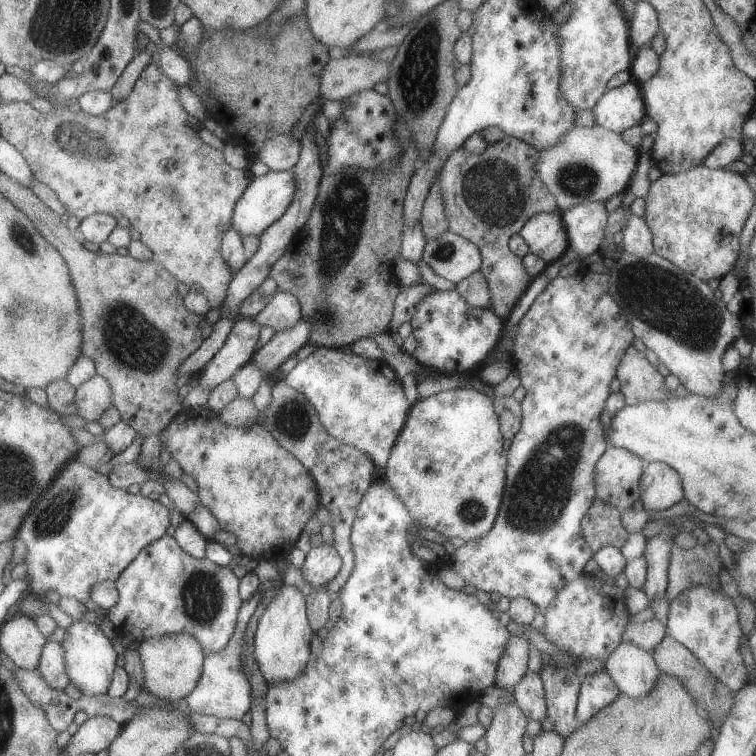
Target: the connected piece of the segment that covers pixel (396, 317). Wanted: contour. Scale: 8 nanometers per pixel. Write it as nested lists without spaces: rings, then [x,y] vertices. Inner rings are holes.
[[[422,280],[417,284],[413,284],[413,286],[409,286],[409,288],[403,288],[401,286],[394,301],[393,315],[391,316],[389,324],[388,332],[392,338],[394,337],[394,334],[396,334],[396,329],[403,322],[411,321],[411,318],[415,315],[418,301],[431,295],[432,290],[433,289]]]

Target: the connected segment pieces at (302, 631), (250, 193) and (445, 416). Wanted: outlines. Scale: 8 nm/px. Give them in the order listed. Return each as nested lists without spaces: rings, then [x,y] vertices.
[[[283,584],[259,616],[254,633],[254,658],[268,684],[271,681],[296,678],[306,668],[310,658],[309,642],[313,631],[307,621],[304,598],[297,588]]]
[[[291,170],[267,171],[264,175],[252,177],[233,206],[230,227],[239,234],[239,238],[248,235],[259,236],[265,228],[283,216],[293,198],[293,192],[295,192],[295,177]]]
[[[456,388],[447,390],[438,394],[433,394],[428,398],[419,398],[415,404],[410,406],[408,416],[395,440],[393,448],[391,448],[390,456],[388,457],[385,466],[385,481],[391,486],[394,494],[401,500],[409,515],[423,529],[433,530],[448,539],[460,538],[463,541],[471,541],[484,535],[487,535],[489,530],[492,530],[497,512],[499,511],[501,500],[504,494],[504,477],[506,466],[506,452],[503,450],[503,438],[501,437],[500,425],[497,419],[497,414],[494,412],[492,398],[473,390],[473,388]]]

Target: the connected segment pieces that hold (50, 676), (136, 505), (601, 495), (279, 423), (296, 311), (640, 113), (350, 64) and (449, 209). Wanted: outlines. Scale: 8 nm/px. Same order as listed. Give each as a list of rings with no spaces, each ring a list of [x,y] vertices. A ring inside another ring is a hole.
[[[47,640],[40,653],[40,660],[36,670],[50,688],[59,691],[68,686],[69,680],[65,673],[64,651],[59,642]]]
[[[76,458],[67,461],[64,466],[59,470],[58,474],[49,482],[48,486],[41,492],[40,498],[35,501],[35,506],[26,513],[26,516],[22,519],[21,525],[16,531],[15,537],[19,539],[23,545],[25,545],[25,557],[23,563],[27,566],[25,570],[25,578],[27,592],[35,597],[45,595],[50,590],[56,592],[59,597],[71,597],[78,603],[87,603],[90,599],[90,591],[94,585],[97,585],[100,581],[114,582],[121,572],[133,561],[133,558],[150,543],[156,542],[159,538],[165,535],[165,530],[170,525],[169,522],[169,510],[163,507],[158,500],[149,500],[149,498],[143,498],[139,493],[137,495],[129,494],[125,489],[115,489],[110,486],[108,482],[108,476],[103,474],[97,474],[95,469],[89,469],[82,463],[79,463]]]
[[[618,447],[608,448],[597,460],[594,469],[596,498],[620,512],[640,498],[639,482],[646,463],[635,454]]]
[[[283,380],[272,382],[271,402],[267,404],[263,414],[265,422],[262,427],[269,432],[282,450],[289,452],[307,470],[318,492],[319,507],[325,507],[329,512],[334,548],[342,561],[337,575],[326,585],[327,593],[333,598],[346,582],[354,564],[350,531],[357,504],[373,482],[373,462],[367,454],[330,438],[319,423],[314,407],[303,394],[290,388]]]
[[[279,290],[262,310],[250,317],[253,322],[257,322],[260,326],[273,328],[275,332],[293,328],[301,319],[298,298]]]
[[[634,80],[607,89],[592,107],[594,124],[613,133],[621,133],[645,120],[640,84]]]
[[[371,54],[329,60],[319,76],[318,96],[341,102],[361,90],[373,89],[389,74],[390,63],[376,60]]]
[[[505,136],[501,141],[487,143],[487,147],[480,154],[470,154],[462,147],[456,149],[443,164],[436,180],[448,230],[477,246],[481,256],[480,272],[487,282],[490,293],[490,308],[502,320],[509,315],[511,308],[528,288],[531,280],[523,269],[521,259],[509,251],[508,241],[519,233],[525,222],[540,212],[558,211],[554,199],[534,174],[534,162],[537,156],[538,151],[535,148],[517,138]]]

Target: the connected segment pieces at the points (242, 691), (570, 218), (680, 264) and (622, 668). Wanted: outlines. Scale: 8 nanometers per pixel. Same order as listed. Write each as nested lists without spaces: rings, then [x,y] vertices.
[[[257,590],[247,601],[243,601],[239,608],[233,635],[227,645],[218,652],[204,656],[202,663],[201,677],[197,680],[197,685],[190,694],[183,698],[187,707],[199,715],[212,715],[217,719],[234,719],[239,721],[242,716],[250,711],[252,698],[250,687],[240,666],[240,649],[249,617],[255,612],[258,605],[259,591]]]
[[[601,202],[576,205],[560,212],[568,248],[575,257],[583,260],[598,251],[604,238],[607,214]]]
[[[698,165],[693,169],[687,170],[685,173],[678,173],[675,175],[661,174],[657,180],[651,181],[649,192],[647,192],[647,195],[642,198],[643,201],[645,201],[645,212],[642,218],[652,235],[653,253],[661,256],[670,264],[673,264],[678,270],[684,271],[686,274],[691,274],[701,281],[707,282],[711,279],[720,280],[727,273],[732,273],[734,270],[734,264],[738,260],[738,251],[740,247],[739,236],[755,200],[755,193],[751,191],[751,188],[749,188],[747,182],[745,182],[744,177],[745,176],[742,174],[729,172],[726,168],[709,169],[704,165]]]
[[[622,641],[603,664],[604,672],[627,697],[643,697],[661,673],[649,653]]]

